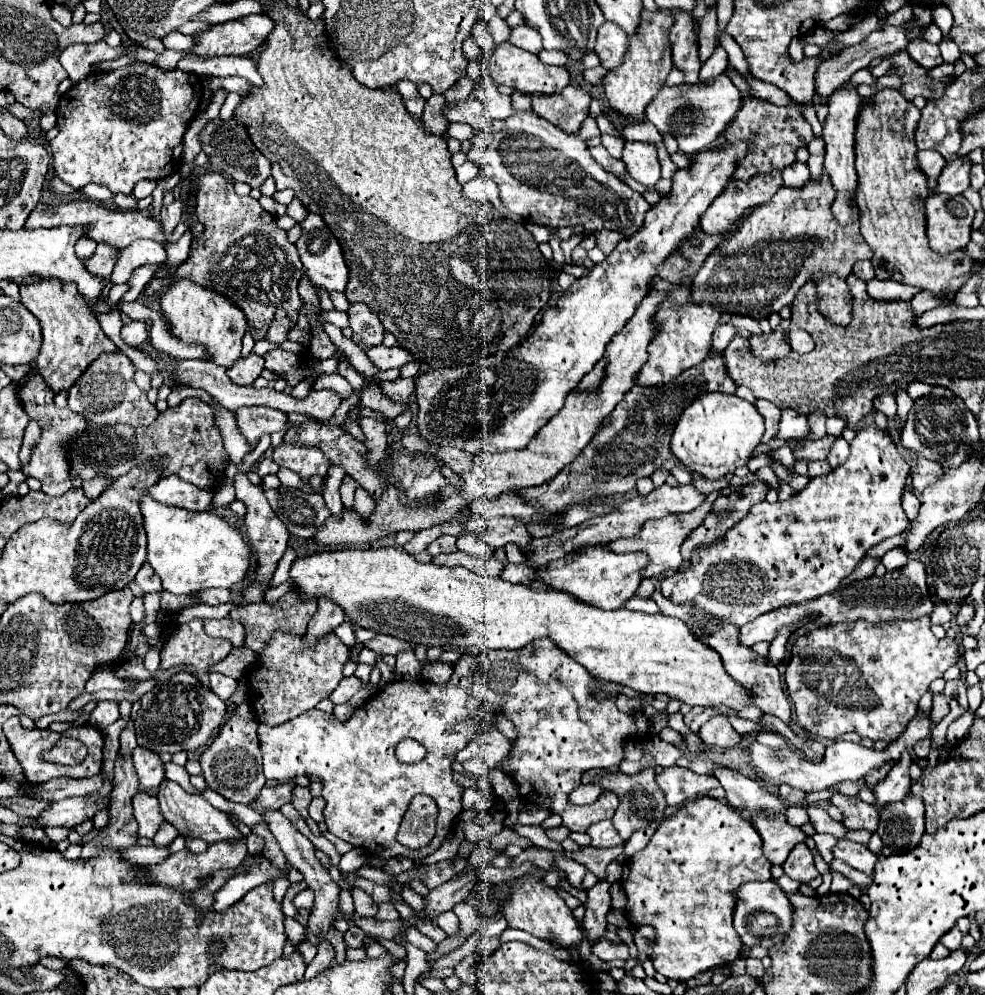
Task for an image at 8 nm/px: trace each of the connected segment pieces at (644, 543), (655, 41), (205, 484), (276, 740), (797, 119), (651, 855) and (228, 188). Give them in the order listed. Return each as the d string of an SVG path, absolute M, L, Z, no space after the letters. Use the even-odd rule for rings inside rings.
M703 502L697 510L693 510L689 514L669 514L669 516L661 518L661 520L649 520L635 538L619 538L619 540L607 544L607 548L611 548L617 554L623 554L623 552L647 552L649 568L647 568L645 578L657 578L657 576L661 576L661 572L679 570L679 566L683 562L679 548L685 542L685 536L689 532L693 532L693 528L701 526L705 522L705 516L709 516L709 512L711 512L711 504ZM655 564L657 564L657 570L653 570Z
M641 10L641 22L637 26L637 32L629 36L625 60L607 72L603 78L605 96L609 98L611 106L621 112L625 118L631 118L635 122L643 122L645 106L653 100L653 96L663 88L667 74L673 70L673 60L669 52L669 30L675 24L673 10Z
M187 398L177 408L167 408L149 426L91 426L85 432L71 438L67 446L67 456L71 478L91 480L97 474L103 474L111 482L127 474L137 464L149 468L149 464L153 464L153 456L161 456L161 478L175 474L181 480L209 490L217 490L217 486L225 478L223 466L229 464L221 432L217 432L217 424L213 420L213 408L205 404L201 398ZM173 426L181 426L185 430L185 436L173 438Z
M550 638L535 640L521 652L491 650L475 656L461 656L459 662L453 666L453 676L447 684L395 680L391 686L373 696L367 704L357 708L355 714L343 724L333 714L323 714L315 708L281 726L269 728L265 724L259 724L263 773L267 780L281 780L281 782L293 778L293 774L317 776L323 784L323 798L327 800L323 814L331 834L343 838L355 848L365 848L369 854L379 856L383 860L397 856L421 860L441 848L445 836L455 826L455 820L463 810L461 808L463 788L453 782L451 764L457 752L463 750L477 732L483 732L483 708L481 708L483 704L491 720L495 720L495 712L501 710L517 726L519 738L511 746L509 756L501 761L500 766L502 769L513 768L517 772L513 780L519 788L519 796L525 798L527 802L549 808L553 814L559 814L563 818L563 824L571 832L585 832L597 820L605 820L615 814L617 796L613 792L603 792L599 800L589 806L573 806L569 802L569 794L579 786L581 774L591 768L611 768L619 764L623 760L623 746L627 742L627 736L641 738L649 730L649 720L643 712L623 714L617 710L615 698L609 698L605 702L593 700L591 698L593 686L595 678L591 678L581 664L577 664L573 658L561 652ZM521 656L525 658L525 663L519 664ZM521 666L534 674L543 684L535 676L525 674ZM403 738L413 738L421 742L427 748L427 756L417 764L401 764L395 756L395 746ZM417 794L427 794L437 802L439 808L437 834L427 848L409 850L397 842L397 830L411 798L415 798Z
M745 96L745 104L741 104L741 112L737 112L737 120L725 128L725 144L733 140L749 142L745 158L739 160L733 178L749 180L755 174L767 174L771 170L783 170L795 160L795 150L807 146L813 140L813 130L809 122L803 118L801 106L775 106L767 100L759 100L755 96Z
M697 798L673 818L663 820L649 844L625 860L621 878L621 886L627 894L625 916L635 926L651 924L655 928L653 946L645 950L653 964L661 964L661 952L665 952L665 956L671 952L671 966L679 966L681 978L693 978L703 970L731 964L739 956L743 942L733 928L735 890L751 880L771 880L771 864L763 856L761 836L751 822L741 818L725 800Z
M205 172L199 176L195 192L195 216L205 226L203 234L193 238L187 262L177 268L173 280L155 292L149 302L159 300L177 280L187 278L193 280L193 284L215 290L237 304L237 308L245 312L253 340L265 338L269 322L279 308L289 312L289 318L297 322L301 312L297 284L303 276L303 264L297 248L287 240L287 232L275 224L275 218L251 196L239 196L233 190L233 182L219 172Z

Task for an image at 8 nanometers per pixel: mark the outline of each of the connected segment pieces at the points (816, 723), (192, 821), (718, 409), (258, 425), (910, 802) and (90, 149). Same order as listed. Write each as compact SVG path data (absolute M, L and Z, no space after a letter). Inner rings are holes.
M929 616L917 620L891 620L869 624L857 620L853 624L829 624L799 636L793 646L793 658L785 672L787 692L795 704L797 722L815 736L837 740L847 732L857 732L861 738L895 740L905 730L905 724L917 714L917 702L927 692L929 684L945 674L959 660L959 644L951 638L937 640L931 632Z
M163 780L157 798L159 798L159 806L161 806L161 812L163 812L165 820L171 822L183 834L189 834L193 838L201 838L207 844L215 844L215 842L221 842L221 840L233 842L233 840L241 840L243 838L243 834L237 830L237 826L229 820L229 814L227 812L221 812L221 810L213 808L199 794L187 794L177 782Z
M707 392L685 408L685 412L681 412L671 436L671 452L689 470L707 480L719 480L725 478L727 472L733 472L749 462L753 448L761 442L763 432L763 418L751 402L735 394Z
M251 406L251 408L237 408L237 426L241 428L241 434L249 440L249 446L255 448L259 438L267 432L273 434L277 430L283 430L289 426L287 416L279 410L273 410L269 406Z
M909 794L901 802L887 804L879 812L879 828L877 828L877 834L883 840L883 856L901 854L901 852L913 850L919 844L921 836L925 834L925 808L923 808L923 800L919 796Z
M139 62L115 72L91 74L81 84L73 86L67 96L69 98L65 98L57 108L59 136L49 142L55 174L75 190L81 190L89 182L97 182L115 194L131 194L139 180L161 180L179 172L183 164L183 134L199 110L203 86L197 74L181 70L161 72L145 62Z

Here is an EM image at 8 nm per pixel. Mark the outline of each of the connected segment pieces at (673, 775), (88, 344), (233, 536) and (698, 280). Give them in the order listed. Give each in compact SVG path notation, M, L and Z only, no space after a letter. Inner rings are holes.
M671 766L671 768L663 768L657 774L657 784L665 792L667 804L675 806L675 802L683 802L693 794L701 794L711 788L717 788L719 780L715 776L699 776L687 768Z
M39 280L21 288L21 302L41 322L43 346L35 364L39 374L45 376L55 394L61 390L69 390L101 352L117 350L117 346L103 334L99 322L89 312L75 284L65 286L61 284L61 280Z
M141 496L141 510L147 532L147 562L163 580L165 592L181 596L207 588L231 588L255 564L253 548L243 534L213 512L167 508L151 496Z
M823 170L823 176L819 180L809 180L805 188L789 188L781 186L779 192L765 204L757 206L725 242L713 250L707 260L703 262L703 268L697 272L691 284L691 294L697 302L707 300L715 304L717 308L725 312L737 312L747 314L753 318L765 318L771 312L777 312L783 306L789 306L793 302L793 296L801 288L801 284L815 280L817 282L817 308L825 312L825 318L829 324L837 324L837 280L847 280L851 266L857 260L873 258L873 250L869 244L865 244L859 224L849 224L847 228L841 228L837 220L833 220L831 204L835 200L833 184L829 180L829 174Z

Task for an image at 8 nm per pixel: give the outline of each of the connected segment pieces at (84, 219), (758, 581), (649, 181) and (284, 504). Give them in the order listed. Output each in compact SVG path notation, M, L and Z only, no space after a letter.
M75 200L75 202L39 202L37 208L31 212L31 216L25 222L25 228L53 228L53 226L87 226L89 228L89 236L95 242L105 242L105 244L113 244L117 248L127 248L131 242L139 240L139 238L149 238L155 242L165 240L163 228L161 224L151 216L151 214L143 214L139 210L111 210L105 208L98 202L91 202L91 200Z
M869 424L861 426L849 444L853 446L853 454L845 464L837 466L827 476L811 478L805 490L793 494L785 502L755 504L743 520L729 528L729 534L717 538L715 544L701 544L701 548L695 548L685 570L673 572L661 580L661 594L673 604L695 604L693 622L689 624L695 636L711 636L713 630L709 624L743 626L781 606L801 604L831 594L837 584L855 570L869 548L907 528L909 520L901 508L901 494L905 490L909 464L899 454L891 436L879 426Z
M625 142L623 162L631 178L647 188L655 188L661 178L661 166L657 160L657 150L649 142Z
M281 486L277 490L267 490L265 496L273 512L287 526L289 534L297 538L313 538L321 524L331 516L321 494Z

